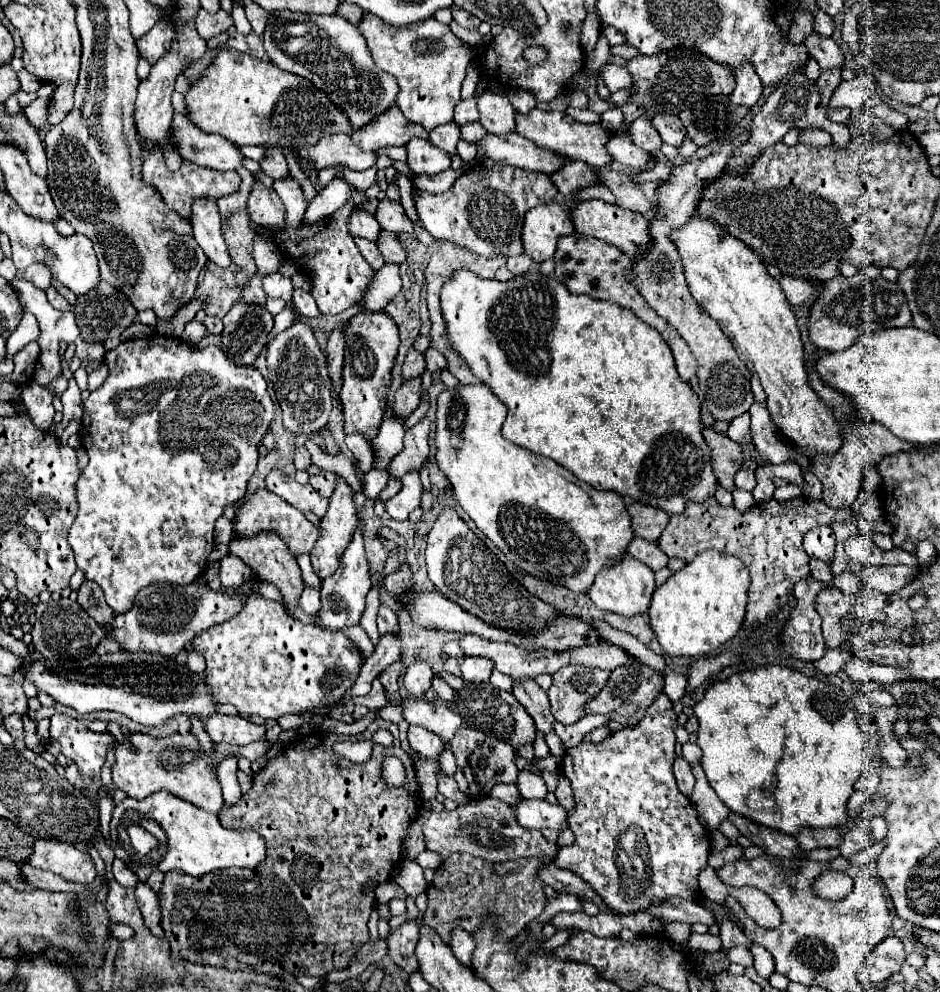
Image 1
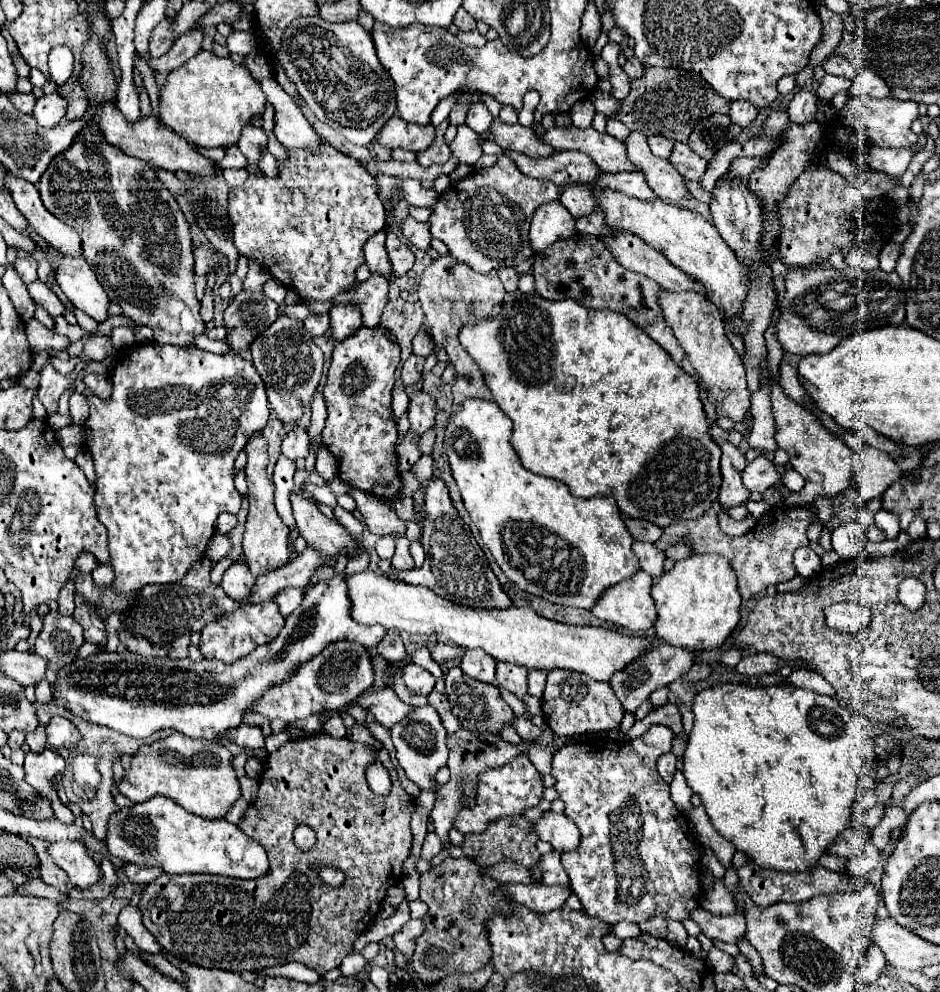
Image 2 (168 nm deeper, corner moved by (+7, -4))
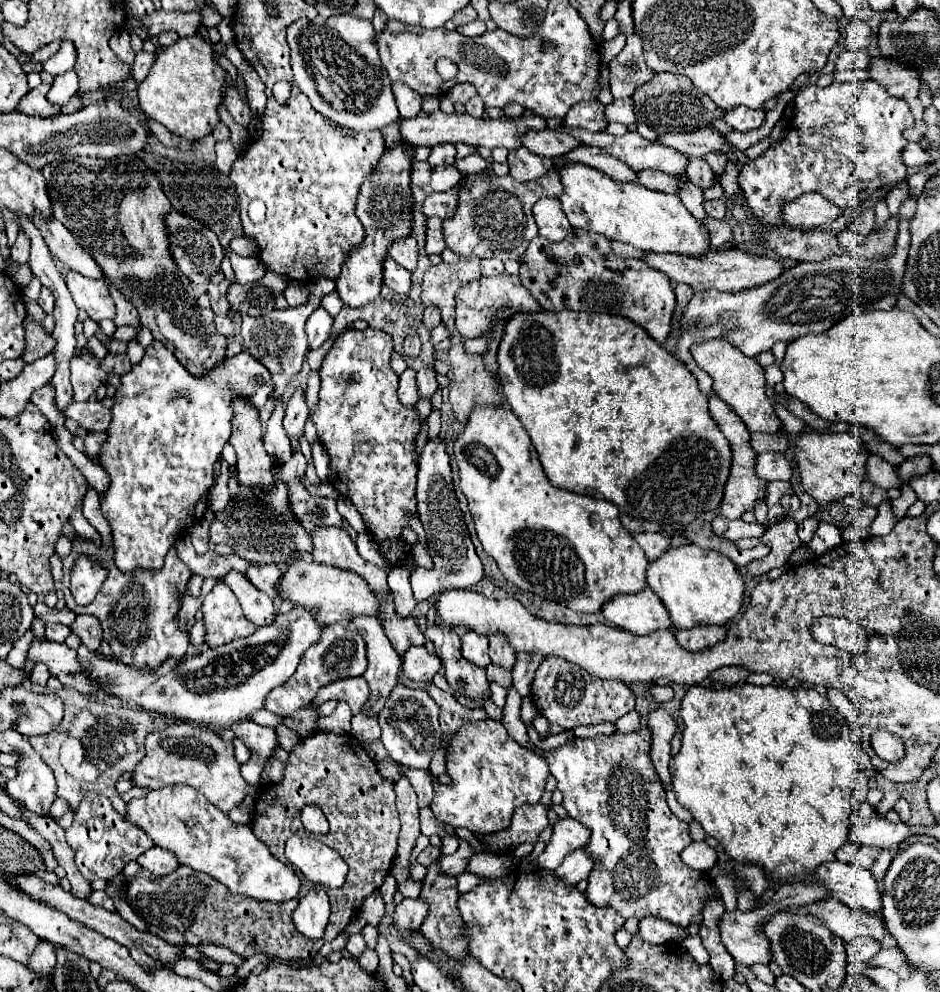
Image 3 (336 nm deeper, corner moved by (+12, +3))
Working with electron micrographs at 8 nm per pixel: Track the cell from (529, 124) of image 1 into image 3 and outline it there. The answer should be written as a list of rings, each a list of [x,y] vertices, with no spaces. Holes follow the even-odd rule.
[[[561,128],[563,132],[575,132],[579,140],[583,140],[585,146],[597,146],[605,152],[611,152],[615,158],[631,164],[635,170],[647,170],[655,168],[665,174],[685,174],[689,156],[681,154],[669,146],[649,142],[639,136],[639,132],[627,132],[625,136],[611,136],[605,132],[587,132],[587,130],[571,130],[571,128]]]

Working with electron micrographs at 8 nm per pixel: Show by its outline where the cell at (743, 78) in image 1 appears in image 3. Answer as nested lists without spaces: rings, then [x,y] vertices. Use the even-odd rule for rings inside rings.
[[[733,108],[725,114],[725,122],[737,132],[749,132],[761,128],[761,124],[765,122],[765,112],[751,108]]]

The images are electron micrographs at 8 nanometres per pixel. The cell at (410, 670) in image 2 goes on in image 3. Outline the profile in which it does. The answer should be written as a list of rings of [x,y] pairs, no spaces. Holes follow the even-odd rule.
[[[413,646],[403,656],[403,674],[415,682],[431,682],[439,668],[439,656],[427,652],[425,646]]]

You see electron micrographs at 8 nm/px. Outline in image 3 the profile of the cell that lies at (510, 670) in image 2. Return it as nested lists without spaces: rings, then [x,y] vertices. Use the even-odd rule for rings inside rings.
[[[501,634],[489,636],[489,656],[493,664],[503,666],[507,670],[511,670],[515,664],[515,648]]]

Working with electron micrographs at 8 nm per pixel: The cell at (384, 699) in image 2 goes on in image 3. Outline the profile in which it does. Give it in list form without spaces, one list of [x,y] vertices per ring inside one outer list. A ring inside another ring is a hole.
[[[355,676],[355,678],[335,680],[335,682],[323,686],[313,702],[317,706],[321,706],[327,700],[345,700],[349,704],[352,715],[355,716],[357,712],[361,712],[363,704],[367,702],[367,696],[369,696],[367,682],[363,680],[363,676]]]

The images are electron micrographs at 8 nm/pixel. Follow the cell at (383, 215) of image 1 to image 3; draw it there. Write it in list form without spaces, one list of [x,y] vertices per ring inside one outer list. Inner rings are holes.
[[[427,218],[427,254],[441,254],[445,250],[443,238],[443,220],[441,218]]]

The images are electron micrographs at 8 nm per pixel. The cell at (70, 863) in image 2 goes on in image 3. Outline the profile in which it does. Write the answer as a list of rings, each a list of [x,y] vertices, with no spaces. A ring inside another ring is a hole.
[[[89,792],[73,810],[73,824],[67,830],[67,844],[75,850],[75,864],[89,882],[97,878],[115,878],[123,872],[127,862],[137,860],[143,852],[155,846],[155,842],[137,824],[121,816],[105,796],[93,792]]]

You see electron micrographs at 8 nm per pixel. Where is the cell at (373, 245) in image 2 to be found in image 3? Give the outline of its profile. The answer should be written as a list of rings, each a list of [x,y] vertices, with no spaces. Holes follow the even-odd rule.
[[[385,260],[383,264],[383,276],[385,276],[385,286],[393,288],[397,294],[409,294],[411,290],[411,272],[403,270],[395,260]]]

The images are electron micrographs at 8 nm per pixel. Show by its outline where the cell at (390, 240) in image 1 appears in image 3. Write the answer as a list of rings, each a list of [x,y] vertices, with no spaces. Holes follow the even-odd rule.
[[[403,238],[399,242],[395,242],[389,248],[389,256],[401,264],[407,270],[415,270],[417,268],[417,256],[419,256],[419,246],[415,238]]]

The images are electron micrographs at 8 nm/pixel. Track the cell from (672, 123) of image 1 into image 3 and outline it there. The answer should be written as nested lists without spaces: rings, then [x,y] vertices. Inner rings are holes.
[[[691,158],[691,164],[687,166],[687,178],[699,188],[711,188],[715,184],[715,174],[703,158]]]

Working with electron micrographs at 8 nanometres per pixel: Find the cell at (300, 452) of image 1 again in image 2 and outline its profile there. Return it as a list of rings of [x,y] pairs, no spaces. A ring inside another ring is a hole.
[[[296,427],[294,431],[290,431],[286,435],[286,439],[282,441],[282,455],[292,459],[292,461],[304,459],[308,455],[308,433],[306,433],[306,429]]]

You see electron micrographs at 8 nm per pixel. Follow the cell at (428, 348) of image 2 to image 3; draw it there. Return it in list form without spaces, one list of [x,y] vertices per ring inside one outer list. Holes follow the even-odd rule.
[[[427,306],[427,308],[425,308],[425,314],[423,314],[423,326],[425,326],[427,330],[433,330],[439,322],[441,322],[439,308],[437,308],[437,306]]]

